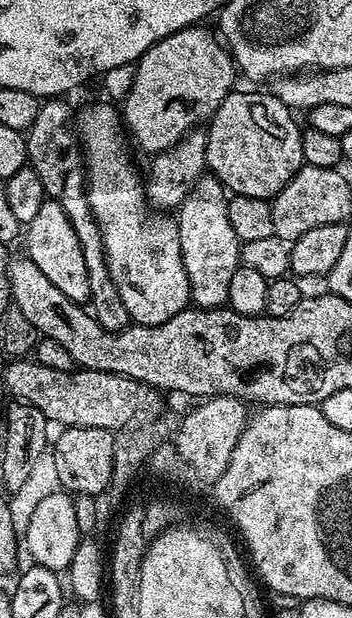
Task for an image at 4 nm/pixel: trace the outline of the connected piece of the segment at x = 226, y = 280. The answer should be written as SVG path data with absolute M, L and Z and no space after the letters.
M205 174L190 190L190 194L186 194L175 217L182 258L192 287L191 303L198 308L225 307L228 303L230 278L234 278L234 270L241 267L241 243L230 227L229 199L224 185L215 176Z

